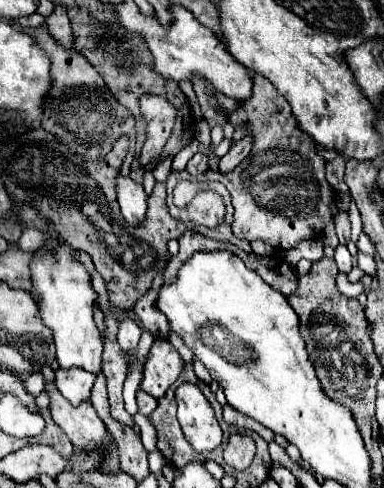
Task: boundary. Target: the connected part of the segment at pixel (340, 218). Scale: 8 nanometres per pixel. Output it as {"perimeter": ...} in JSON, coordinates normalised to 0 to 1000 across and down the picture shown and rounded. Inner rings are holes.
{"perimeter":[[[883,430],[872,443],[872,467],[878,467],[878,488],[888,500],[904,500],[914,488],[914,455],[909,455],[909,434]]]}

